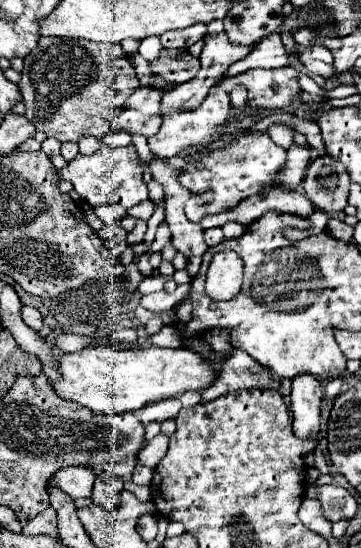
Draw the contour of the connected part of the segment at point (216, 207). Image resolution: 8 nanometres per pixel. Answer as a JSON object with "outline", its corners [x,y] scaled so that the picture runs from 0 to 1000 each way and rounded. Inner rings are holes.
{"outline":[[[632,234],[626,241],[654,248],[648,263],[593,274],[576,285],[565,285],[560,292],[526,296],[521,303],[504,307],[499,336],[510,343],[521,343],[532,354],[532,361],[521,365],[510,383],[515,383],[521,401],[532,401],[532,405],[548,405],[571,391],[598,391],[598,387],[648,380],[676,361],[748,350],[753,343],[765,343],[759,328],[770,325],[770,318],[792,296],[792,274],[765,266],[742,245],[676,245],[670,237],[654,237],[654,234]],[[576,350],[587,350],[598,361],[582,372],[554,376],[560,358]]]}

